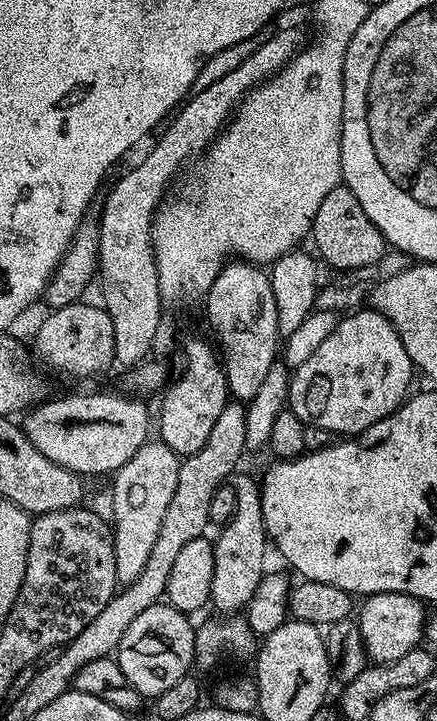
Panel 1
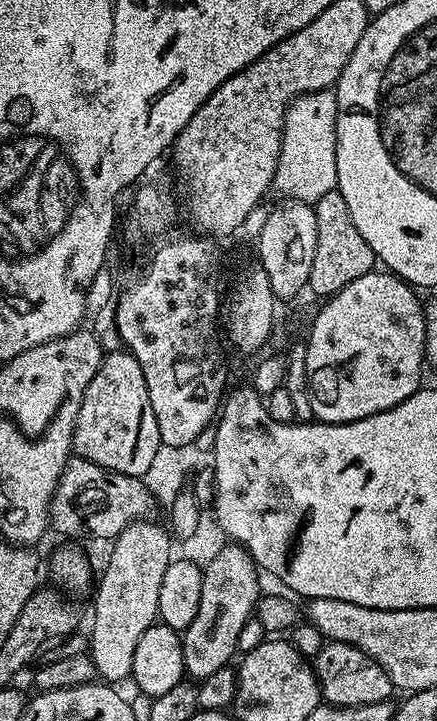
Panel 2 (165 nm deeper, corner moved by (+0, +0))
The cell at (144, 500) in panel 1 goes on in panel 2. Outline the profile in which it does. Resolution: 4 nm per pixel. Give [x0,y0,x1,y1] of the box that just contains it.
[90,518,174,685]

